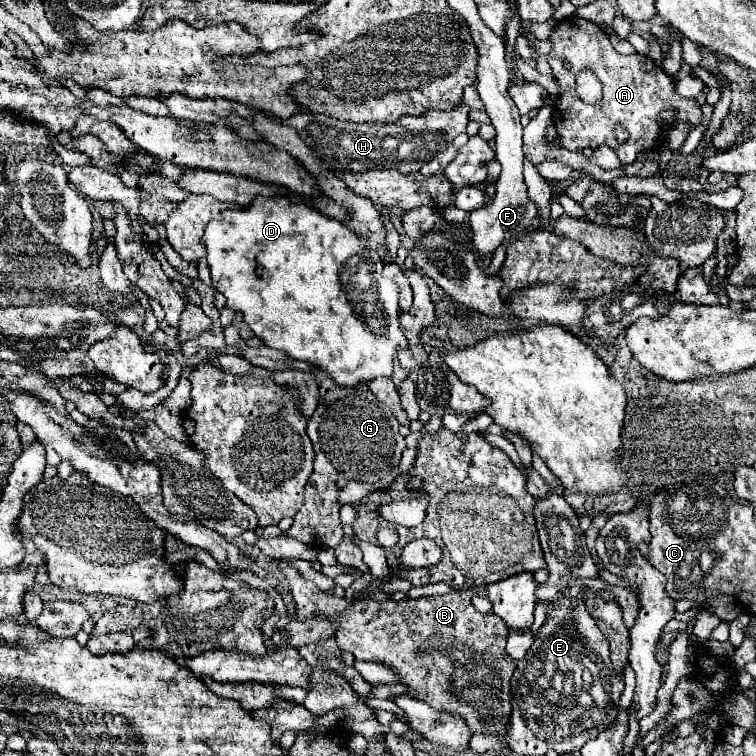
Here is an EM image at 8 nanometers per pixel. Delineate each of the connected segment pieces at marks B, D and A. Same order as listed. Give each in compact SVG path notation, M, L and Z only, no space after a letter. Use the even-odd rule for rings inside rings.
M279 561L277 567L285 575L293 597L297 599L297 619L305 621L313 615L323 615L335 625L335 641L339 649L351 651L355 659L381 663L397 673L397 681L407 687L407 695L413 699L429 703L435 711L445 711L449 715L459 715L473 733L505 735L507 721L511 717L511 675L517 661L505 651L509 629L501 617L493 613L479 613L471 603L473 591L453 591L447 595L431 595L419 599L401 601L345 601L335 595L319 591L311 581L303 579L289 563Z
M257 197L253 205L241 211L227 211L219 221L211 221L205 231L207 241L207 261L211 267L211 279L219 293L227 297L227 307L241 311L243 321L251 327L251 331L263 341L265 347L283 351L289 359L295 361L307 361L313 367L325 371L339 387L359 387L361 383L369 383L375 377L391 377L393 375L393 359L397 355L397 349L407 349L407 339L403 337L403 331L399 327L399 287L389 281L381 279L383 263L379 259L379 253L375 249L369 249L367 241L353 233L347 225L341 221L323 217L317 209L303 205L303 203L289 203L289 199L283 197Z
M577 15L565 17L557 21L553 33L549 37L553 49L549 53L549 65L553 75L559 83L559 95L553 105L553 123L557 135L561 139L561 147L569 151L583 151L583 149L597 149L599 145L609 145L621 163L631 163L637 159L637 153L649 151L651 147L663 143L665 131L659 123L659 115L665 109L675 109L677 119L685 119L691 125L699 125L701 109L695 99L683 99L675 93L675 81L659 65L653 63L651 57L635 55L621 55L613 49L609 35L595 23L581 19ZM581 69L591 69L603 85L603 99L597 105L583 103L577 95L575 75ZM621 123L629 131L629 139L619 143L615 139L613 127Z

